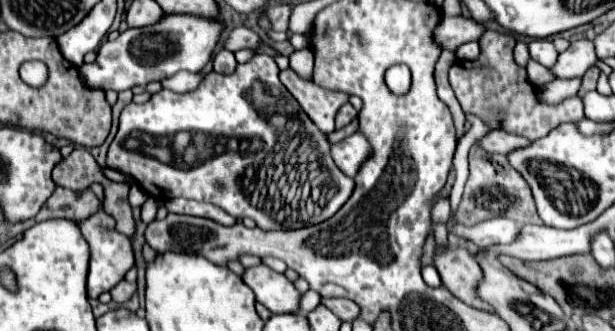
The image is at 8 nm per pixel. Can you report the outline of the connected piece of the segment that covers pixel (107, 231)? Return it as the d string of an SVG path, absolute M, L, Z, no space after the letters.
M96 211L88 219L78 221L78 227L82 231L82 237L90 245L90 271L88 271L88 297L98 299L100 293L110 291L116 283L124 279L128 269L134 265L134 253L130 239L114 229L116 219L108 215L106 211Z

